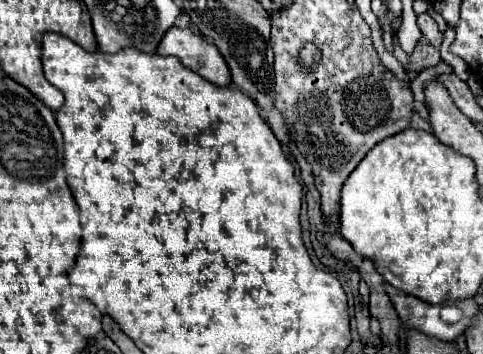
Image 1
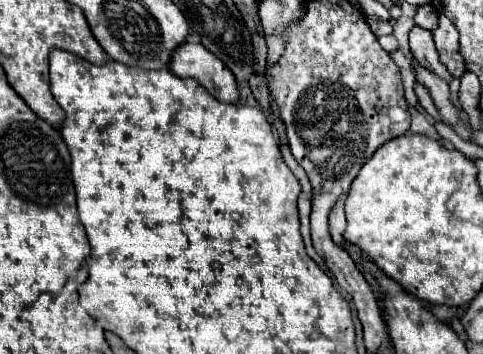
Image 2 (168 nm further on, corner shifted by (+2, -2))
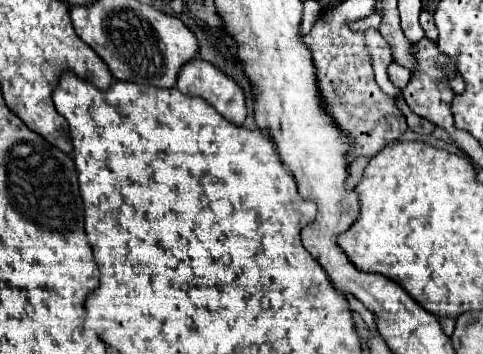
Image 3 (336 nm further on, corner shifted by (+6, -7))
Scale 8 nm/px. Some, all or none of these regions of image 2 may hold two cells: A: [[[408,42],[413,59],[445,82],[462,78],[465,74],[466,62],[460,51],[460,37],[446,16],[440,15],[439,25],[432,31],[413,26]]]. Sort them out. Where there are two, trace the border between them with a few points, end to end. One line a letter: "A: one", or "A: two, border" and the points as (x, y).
A: two, border (432, 31), (432, 40), (438, 53), (438, 60), (452, 78)

